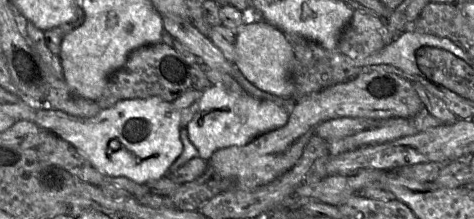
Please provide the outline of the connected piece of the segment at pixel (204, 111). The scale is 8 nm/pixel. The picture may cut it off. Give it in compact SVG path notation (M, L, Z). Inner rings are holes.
M219 86L202 90L198 110L187 125L187 135L198 151L198 157L208 161L218 150L242 147L258 136L287 124L289 108L271 99L260 99L246 92L233 93Z

